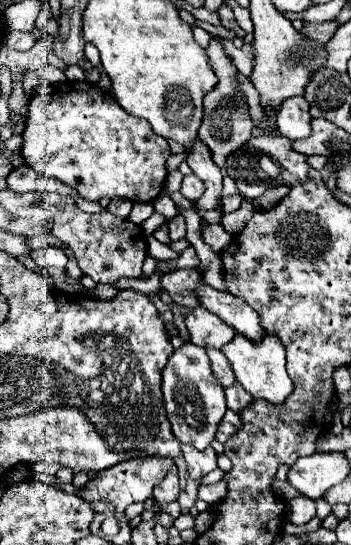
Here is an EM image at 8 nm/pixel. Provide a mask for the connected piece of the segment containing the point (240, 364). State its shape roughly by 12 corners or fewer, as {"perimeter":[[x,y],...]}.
{"perimeter":[[235,335],[221,347],[235,381],[255,399],[293,391],[275,335]]}

